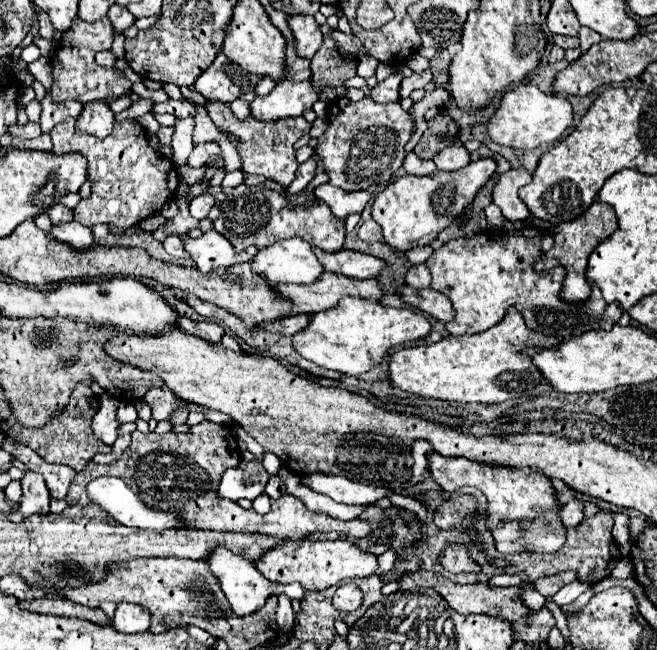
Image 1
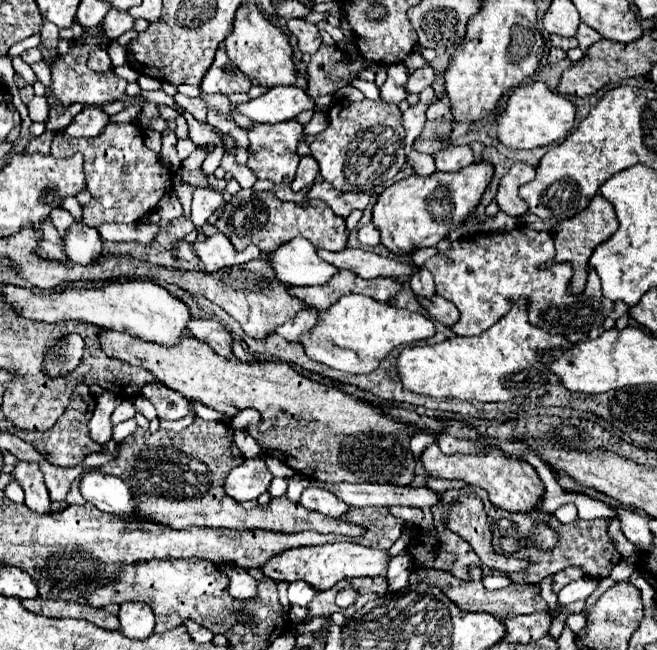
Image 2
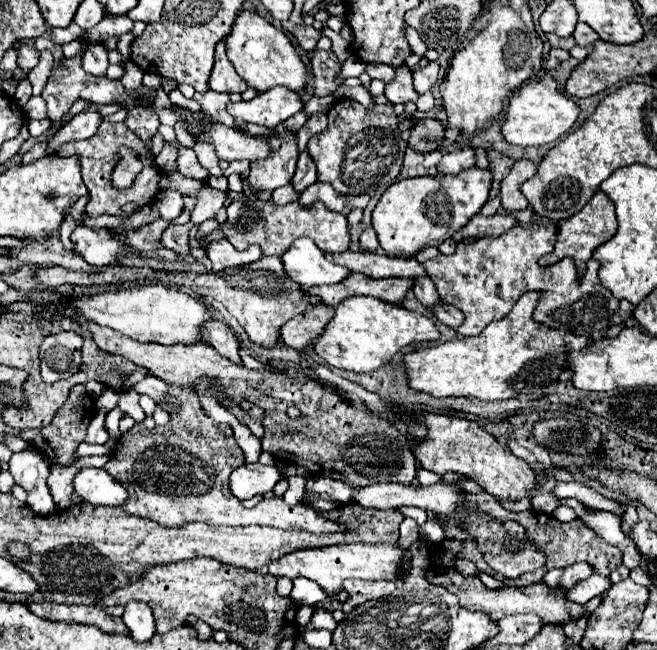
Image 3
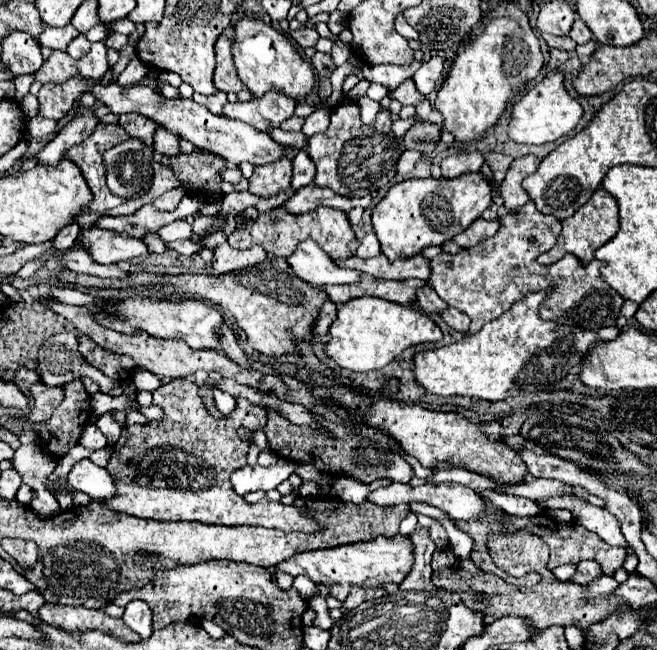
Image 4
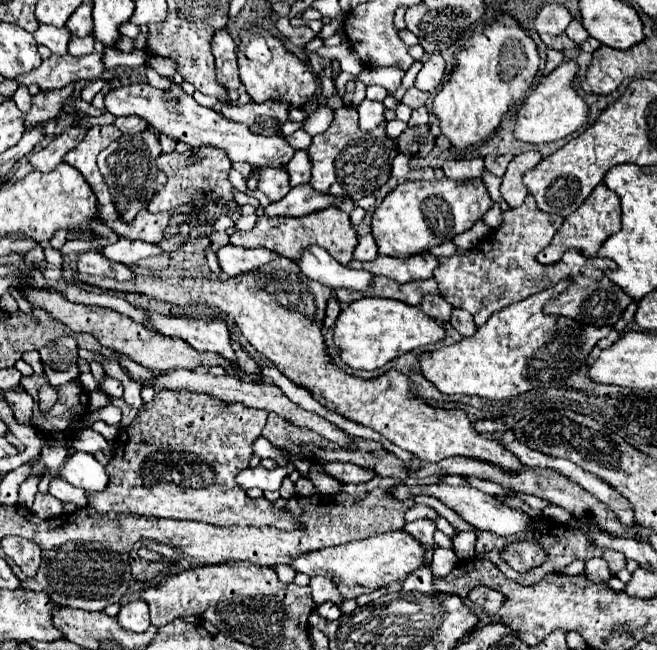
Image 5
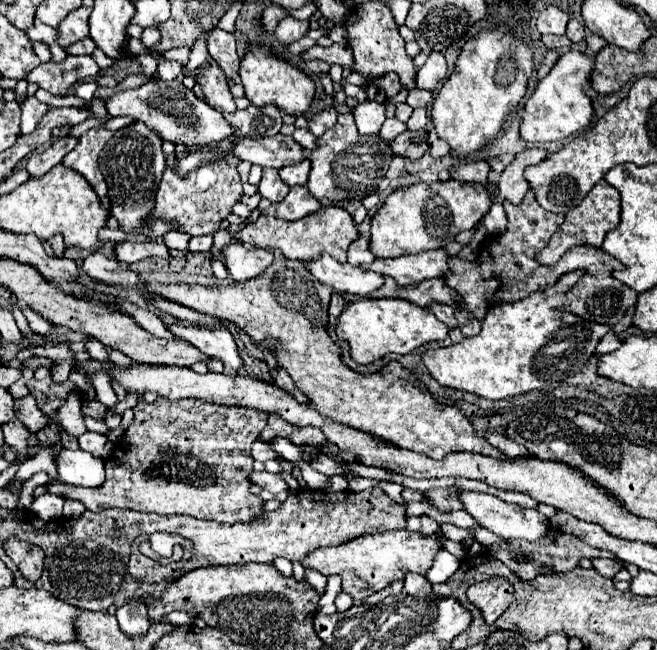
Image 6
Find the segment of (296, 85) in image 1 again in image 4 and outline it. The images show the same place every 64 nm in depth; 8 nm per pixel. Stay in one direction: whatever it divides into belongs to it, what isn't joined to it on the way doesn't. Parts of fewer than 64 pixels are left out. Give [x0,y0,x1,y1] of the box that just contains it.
[224,92,296,132]

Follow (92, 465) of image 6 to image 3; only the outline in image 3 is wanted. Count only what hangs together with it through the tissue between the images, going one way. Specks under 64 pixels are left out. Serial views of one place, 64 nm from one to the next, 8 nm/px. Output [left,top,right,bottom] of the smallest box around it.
[74,468,128,506]

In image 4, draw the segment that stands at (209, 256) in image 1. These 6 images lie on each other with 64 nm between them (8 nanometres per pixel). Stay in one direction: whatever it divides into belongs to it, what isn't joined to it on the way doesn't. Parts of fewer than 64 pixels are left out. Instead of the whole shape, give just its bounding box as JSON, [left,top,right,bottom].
[212,242,266,274]

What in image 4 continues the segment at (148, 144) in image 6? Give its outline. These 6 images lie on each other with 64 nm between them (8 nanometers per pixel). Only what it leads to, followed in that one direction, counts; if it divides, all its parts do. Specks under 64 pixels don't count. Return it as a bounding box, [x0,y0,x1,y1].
[104,138,154,198]

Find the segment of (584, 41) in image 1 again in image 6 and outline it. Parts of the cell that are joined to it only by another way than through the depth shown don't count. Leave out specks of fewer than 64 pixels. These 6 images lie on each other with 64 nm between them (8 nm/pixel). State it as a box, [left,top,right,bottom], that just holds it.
[566,18,586,42]

